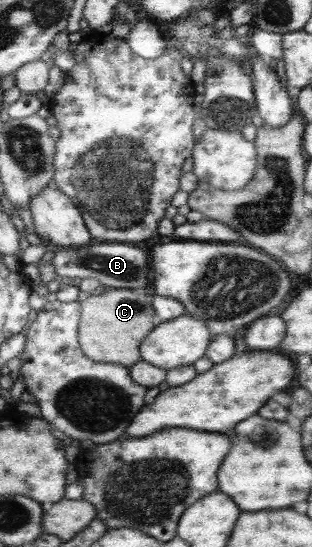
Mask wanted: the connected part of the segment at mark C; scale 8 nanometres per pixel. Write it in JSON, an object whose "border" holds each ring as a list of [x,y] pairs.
{"border":[[[111,288],[100,295],[86,295],[80,300],[82,319],[79,341],[83,353],[96,362],[121,364],[129,368],[142,361],[141,344],[159,325],[154,297],[147,288]]]}

